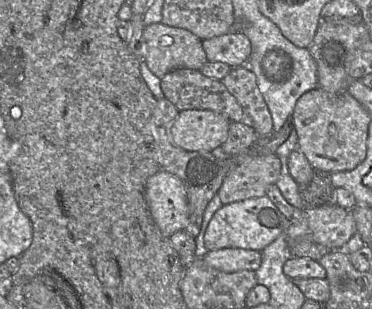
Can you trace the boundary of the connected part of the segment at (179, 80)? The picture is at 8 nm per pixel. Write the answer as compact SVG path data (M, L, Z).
M186 68L173 70L161 79L161 88L165 98L173 103L179 112L185 110L210 110L225 116L231 122L253 126L252 118L243 110L223 82L203 75L200 70Z

